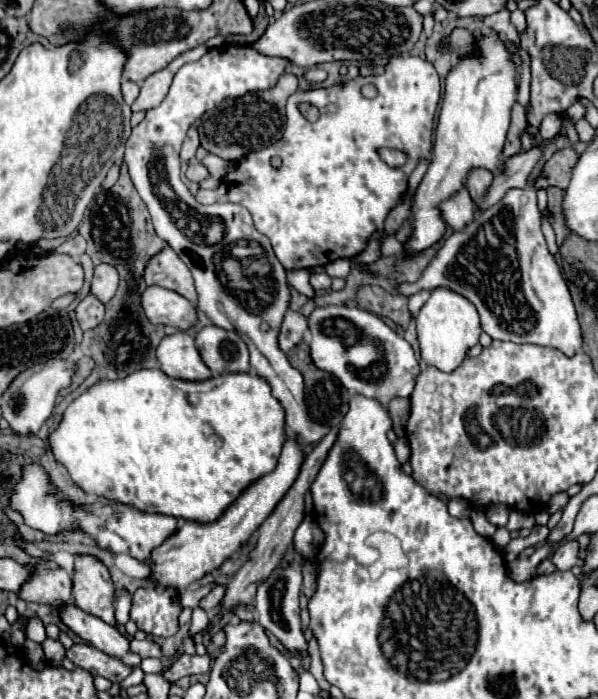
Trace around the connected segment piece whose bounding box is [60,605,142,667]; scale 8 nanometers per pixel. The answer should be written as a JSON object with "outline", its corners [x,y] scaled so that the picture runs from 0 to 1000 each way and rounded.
{"outline":[[[127,866],[104,868],[100,880],[104,880],[104,888],[154,926],[167,928],[171,934],[177,934],[184,940],[201,943],[214,954],[234,951],[234,946],[237,946],[234,937],[217,931],[217,914],[211,908],[204,908],[204,903],[197,897],[187,897],[187,894],[174,891],[171,886],[134,874]]]}

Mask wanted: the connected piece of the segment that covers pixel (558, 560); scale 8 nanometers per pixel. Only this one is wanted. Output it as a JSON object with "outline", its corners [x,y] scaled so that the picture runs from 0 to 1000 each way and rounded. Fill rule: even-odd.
{"outline":[[[963,771],[946,774],[943,780],[936,780],[936,783],[926,788],[923,805],[926,805],[933,814],[957,814],[960,808],[970,808],[970,805],[973,805],[967,788],[970,788],[970,780],[967,780]]]}

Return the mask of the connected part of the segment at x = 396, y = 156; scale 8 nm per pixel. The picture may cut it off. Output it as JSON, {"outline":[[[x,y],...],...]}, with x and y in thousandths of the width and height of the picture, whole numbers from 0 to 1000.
{"outline":[[[639,212],[632,216],[632,219],[635,226],[656,239],[672,237],[681,227],[679,220],[666,215]]]}

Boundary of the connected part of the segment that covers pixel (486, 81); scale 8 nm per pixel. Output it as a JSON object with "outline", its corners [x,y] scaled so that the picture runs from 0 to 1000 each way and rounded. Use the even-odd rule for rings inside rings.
{"outline":[[[796,41],[789,67],[789,76],[766,84],[766,90],[746,107],[722,230],[689,293],[692,310],[686,313],[686,319],[692,325],[692,333],[682,345],[682,356],[689,362],[716,356],[742,336],[746,319],[736,310],[732,293],[776,268],[776,256],[789,239],[809,239],[823,247],[833,245],[846,187],[853,179],[853,156],[863,147],[866,102],[856,87],[856,76],[829,44]]]}

